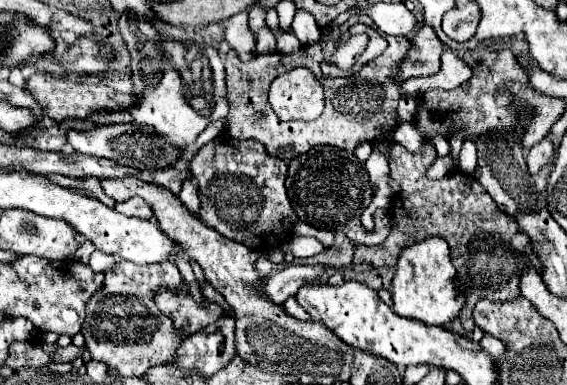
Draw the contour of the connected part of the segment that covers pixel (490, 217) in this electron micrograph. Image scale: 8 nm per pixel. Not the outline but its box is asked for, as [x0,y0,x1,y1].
[353,143,543,331]

